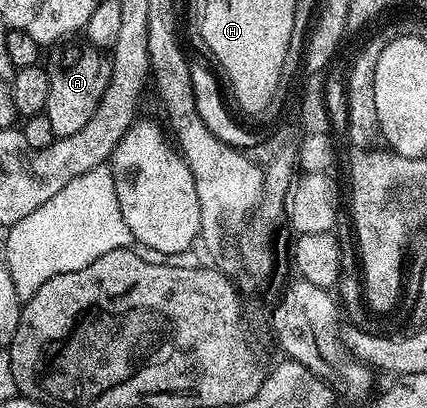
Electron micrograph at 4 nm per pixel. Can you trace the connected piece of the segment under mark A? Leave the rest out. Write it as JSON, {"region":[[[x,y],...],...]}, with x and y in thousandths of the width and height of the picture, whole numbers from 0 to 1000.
{"region":[[[145,103],[115,120],[117,140],[103,147],[108,189],[112,191],[112,250],[108,252],[105,282],[112,299],[122,299],[122,319],[129,336],[143,338],[178,328],[215,289],[215,279],[230,267],[253,208],[258,208],[258,159],[251,130],[241,120],[222,115],[208,103],[192,108],[164,108],[173,103]]]}

